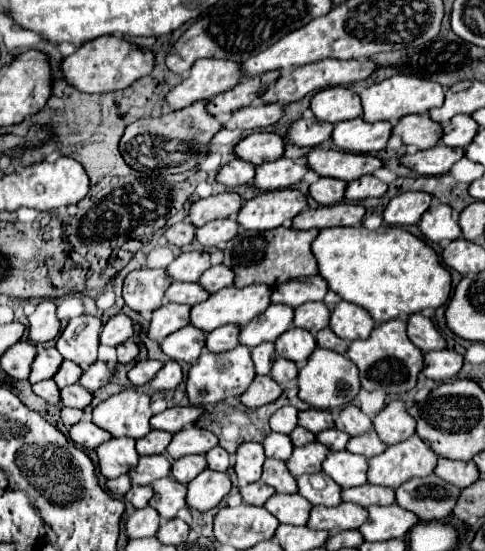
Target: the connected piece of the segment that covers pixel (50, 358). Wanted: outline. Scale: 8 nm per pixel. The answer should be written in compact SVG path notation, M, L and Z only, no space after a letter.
M38 349L38 355L34 357L32 363L32 373L28 377L30 383L38 383L42 379L52 379L54 371L58 371L58 367L62 365L62 355L58 355L58 349Z

